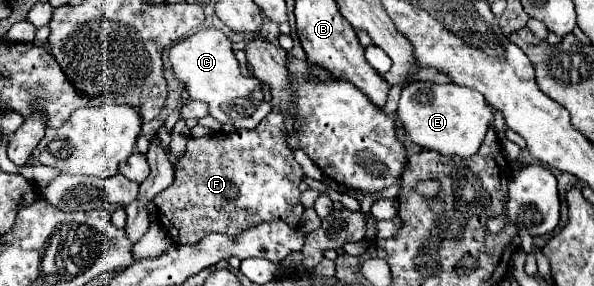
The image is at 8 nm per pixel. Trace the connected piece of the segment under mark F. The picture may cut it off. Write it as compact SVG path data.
M279 111L269 113L255 131L235 133L213 133L201 139L189 137L185 143L185 153L175 161L175 181L163 193L159 193L153 203L159 209L163 227L179 239L179 243L197 243L209 233L237 235L249 227L263 221L285 221L289 227L299 227L305 207L299 201L299 183L303 181L303 169L293 157L285 143L285 117Z

